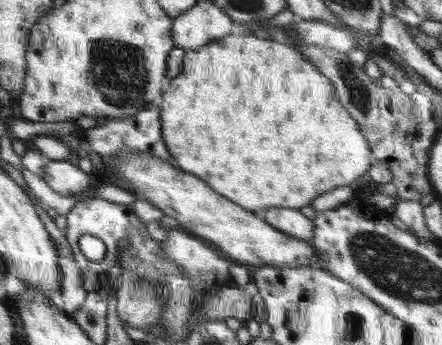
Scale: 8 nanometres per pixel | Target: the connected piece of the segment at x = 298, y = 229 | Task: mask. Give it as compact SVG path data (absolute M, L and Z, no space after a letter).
M269 208L261 214L264 220L284 234L310 243L313 237L313 222L300 209Z

